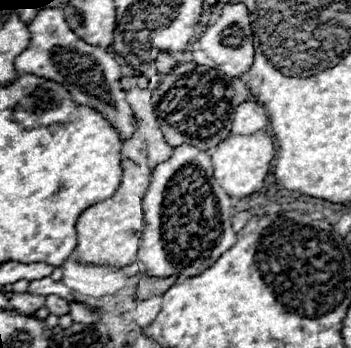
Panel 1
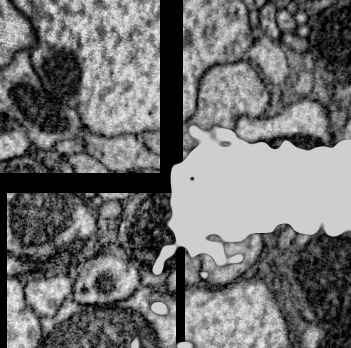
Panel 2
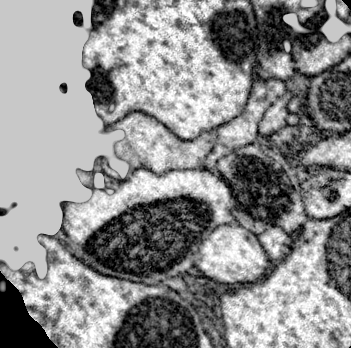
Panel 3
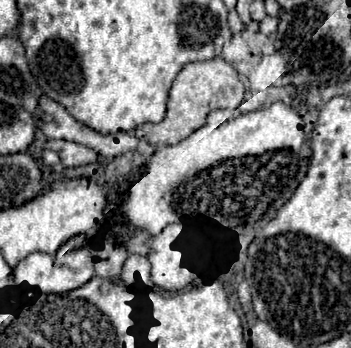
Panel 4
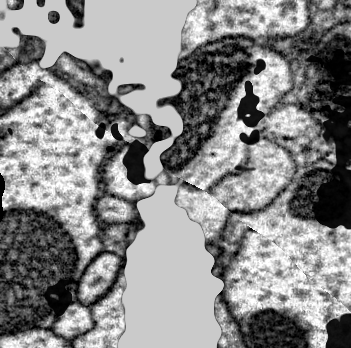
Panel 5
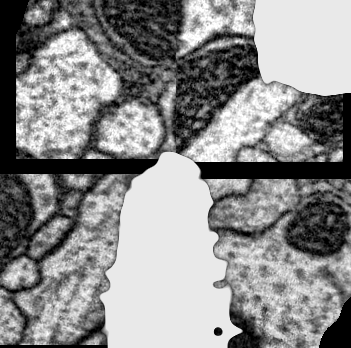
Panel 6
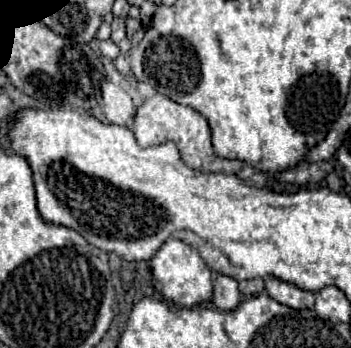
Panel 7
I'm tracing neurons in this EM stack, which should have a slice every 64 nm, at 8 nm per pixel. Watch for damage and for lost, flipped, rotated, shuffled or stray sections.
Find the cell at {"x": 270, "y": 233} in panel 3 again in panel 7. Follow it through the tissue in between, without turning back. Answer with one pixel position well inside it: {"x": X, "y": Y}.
{"x": 226, "y": 296}

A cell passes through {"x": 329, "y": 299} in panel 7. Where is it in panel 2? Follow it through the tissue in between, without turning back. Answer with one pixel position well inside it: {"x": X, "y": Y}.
{"x": 44, "y": 296}

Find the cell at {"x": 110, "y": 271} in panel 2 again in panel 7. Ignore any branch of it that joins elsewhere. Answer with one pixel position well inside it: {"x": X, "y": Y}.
{"x": 286, "y": 294}

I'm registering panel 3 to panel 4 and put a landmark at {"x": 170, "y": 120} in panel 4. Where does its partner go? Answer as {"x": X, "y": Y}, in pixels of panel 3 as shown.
{"x": 181, "y": 148}

